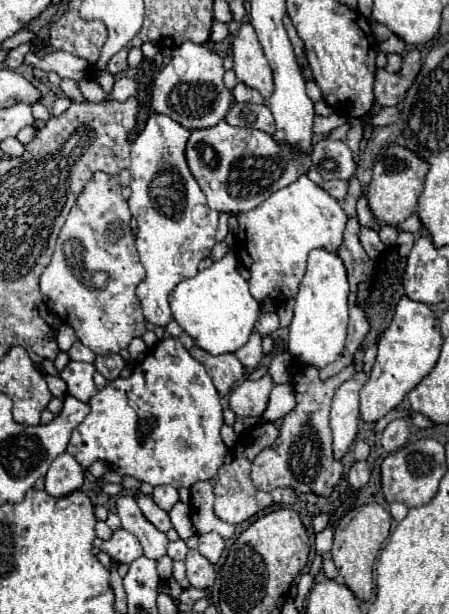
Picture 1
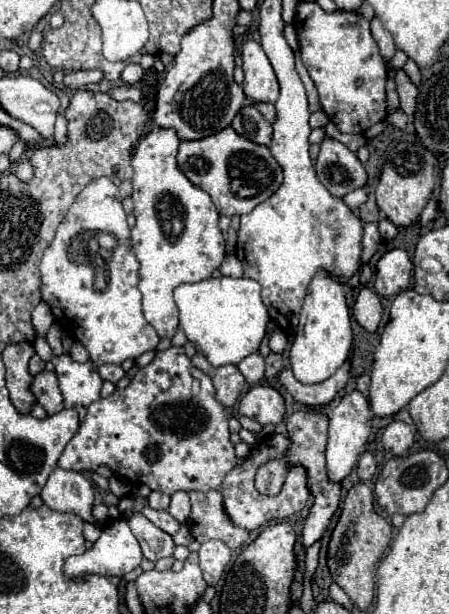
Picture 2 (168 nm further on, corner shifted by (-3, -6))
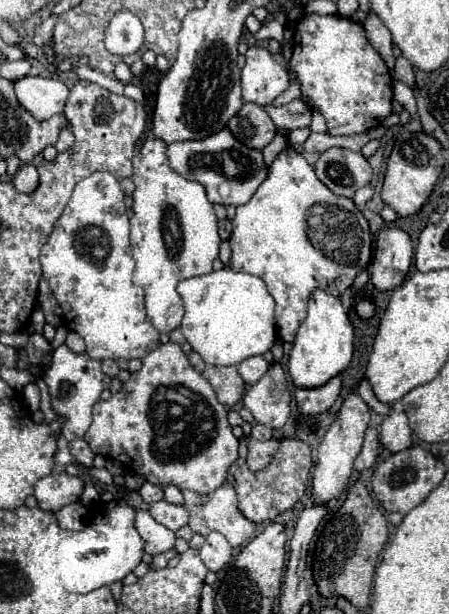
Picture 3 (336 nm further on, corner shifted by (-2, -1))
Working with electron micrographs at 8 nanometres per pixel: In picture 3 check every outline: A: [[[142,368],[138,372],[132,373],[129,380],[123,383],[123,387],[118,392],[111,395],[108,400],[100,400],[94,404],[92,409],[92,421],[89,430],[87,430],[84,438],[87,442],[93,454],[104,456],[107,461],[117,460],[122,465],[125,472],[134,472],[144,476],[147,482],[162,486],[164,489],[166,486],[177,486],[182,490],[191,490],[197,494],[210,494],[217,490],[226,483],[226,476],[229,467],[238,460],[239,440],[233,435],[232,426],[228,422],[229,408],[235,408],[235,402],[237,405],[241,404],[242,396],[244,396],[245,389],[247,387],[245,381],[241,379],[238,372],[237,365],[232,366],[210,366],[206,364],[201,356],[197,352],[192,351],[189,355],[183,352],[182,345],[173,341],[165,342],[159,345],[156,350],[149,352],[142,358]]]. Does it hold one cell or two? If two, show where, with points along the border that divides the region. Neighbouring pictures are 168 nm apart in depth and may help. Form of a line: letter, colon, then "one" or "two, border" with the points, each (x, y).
A: two, border (188, 355), (188, 361), (206, 379), (212, 387), (215, 396), (228, 408)

